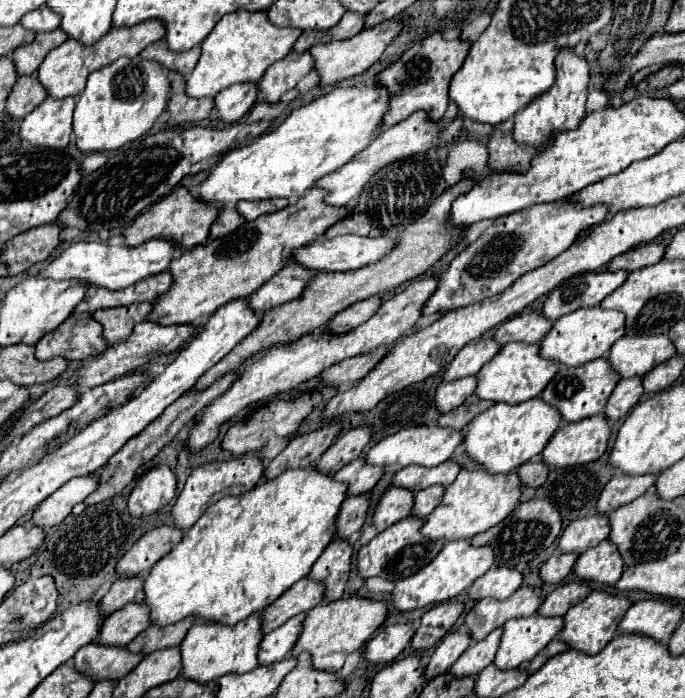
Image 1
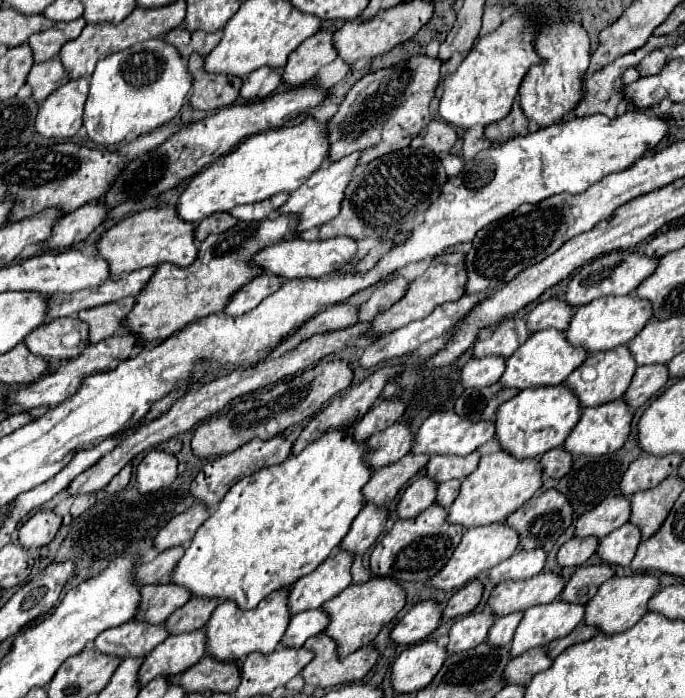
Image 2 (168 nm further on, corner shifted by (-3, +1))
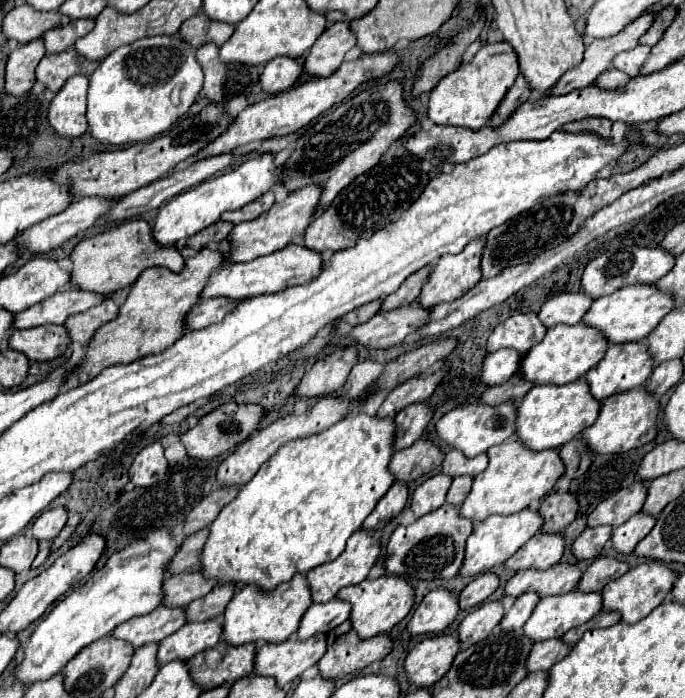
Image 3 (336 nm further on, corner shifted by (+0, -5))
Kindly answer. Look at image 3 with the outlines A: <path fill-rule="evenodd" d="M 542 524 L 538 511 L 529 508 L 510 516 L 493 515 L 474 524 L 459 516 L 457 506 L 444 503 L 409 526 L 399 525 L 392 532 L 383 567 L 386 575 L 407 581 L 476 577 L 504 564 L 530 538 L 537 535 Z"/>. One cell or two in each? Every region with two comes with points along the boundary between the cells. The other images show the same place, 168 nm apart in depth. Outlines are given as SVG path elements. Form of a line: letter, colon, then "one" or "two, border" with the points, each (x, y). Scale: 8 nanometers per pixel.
A: two, border (474, 524), (465, 540), (463, 560), (460, 563), (457, 575)

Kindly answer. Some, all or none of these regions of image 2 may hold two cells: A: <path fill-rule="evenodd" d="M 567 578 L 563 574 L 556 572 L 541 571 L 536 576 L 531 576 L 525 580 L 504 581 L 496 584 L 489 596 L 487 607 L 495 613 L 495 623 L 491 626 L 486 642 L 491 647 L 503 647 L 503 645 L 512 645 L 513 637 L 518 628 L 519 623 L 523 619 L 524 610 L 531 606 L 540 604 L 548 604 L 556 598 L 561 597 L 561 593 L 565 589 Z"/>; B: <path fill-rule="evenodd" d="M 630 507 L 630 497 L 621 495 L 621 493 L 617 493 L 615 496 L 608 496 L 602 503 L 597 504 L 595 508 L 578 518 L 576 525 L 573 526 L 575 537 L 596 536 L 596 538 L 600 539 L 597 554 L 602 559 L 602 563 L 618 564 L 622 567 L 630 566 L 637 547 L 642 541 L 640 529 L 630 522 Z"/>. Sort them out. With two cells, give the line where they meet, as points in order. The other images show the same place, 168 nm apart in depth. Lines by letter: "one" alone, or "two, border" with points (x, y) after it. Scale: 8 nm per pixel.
A: two, border (523, 611), (511, 611), (496, 617)
B: two, border (629, 521), (627, 520), (600, 539)

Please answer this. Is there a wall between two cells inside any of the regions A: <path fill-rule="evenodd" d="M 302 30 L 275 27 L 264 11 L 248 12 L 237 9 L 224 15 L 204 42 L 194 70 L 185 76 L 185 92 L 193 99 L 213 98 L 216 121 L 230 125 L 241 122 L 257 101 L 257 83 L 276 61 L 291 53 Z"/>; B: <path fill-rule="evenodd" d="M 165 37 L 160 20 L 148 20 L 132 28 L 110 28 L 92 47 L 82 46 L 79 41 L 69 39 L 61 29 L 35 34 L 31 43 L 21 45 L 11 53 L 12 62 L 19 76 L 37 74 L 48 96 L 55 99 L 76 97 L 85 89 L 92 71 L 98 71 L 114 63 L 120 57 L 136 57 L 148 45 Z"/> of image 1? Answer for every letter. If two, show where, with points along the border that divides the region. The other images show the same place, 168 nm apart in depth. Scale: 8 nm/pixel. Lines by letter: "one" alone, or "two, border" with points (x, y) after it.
A: two, border (256, 84), (234, 83), (223, 88), (212, 97)
B: two, border (68, 38), (45, 55), (37, 67), (37, 73)

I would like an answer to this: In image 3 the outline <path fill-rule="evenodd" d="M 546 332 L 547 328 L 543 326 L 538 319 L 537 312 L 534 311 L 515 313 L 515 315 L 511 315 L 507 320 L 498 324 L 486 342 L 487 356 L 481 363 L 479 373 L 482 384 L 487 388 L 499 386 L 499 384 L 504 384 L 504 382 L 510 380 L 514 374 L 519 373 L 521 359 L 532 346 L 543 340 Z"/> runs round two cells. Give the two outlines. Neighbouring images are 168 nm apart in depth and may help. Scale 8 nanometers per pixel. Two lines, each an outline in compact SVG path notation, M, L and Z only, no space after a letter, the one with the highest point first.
M537 312L515 313L494 328L485 349L491 353L512 348L524 357L532 346L543 340L546 332L547 328L538 319Z
M512 348L487 353L481 363L479 379L487 388L504 384L514 374L519 373L521 359L521 354L517 354Z

